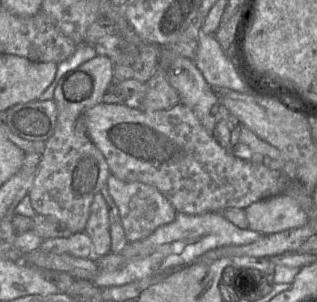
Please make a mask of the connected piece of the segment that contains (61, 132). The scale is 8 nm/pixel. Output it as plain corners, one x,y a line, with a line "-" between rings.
96,55
60,79
53,97
58,111
57,124
54,133
46,141
33,185
28,193
31,205
37,214
55,217
73,233
85,231
94,196
107,184
111,174
104,155
88,136
84,117
89,109
103,102
106,89
114,82
113,66
112,60
108,57

